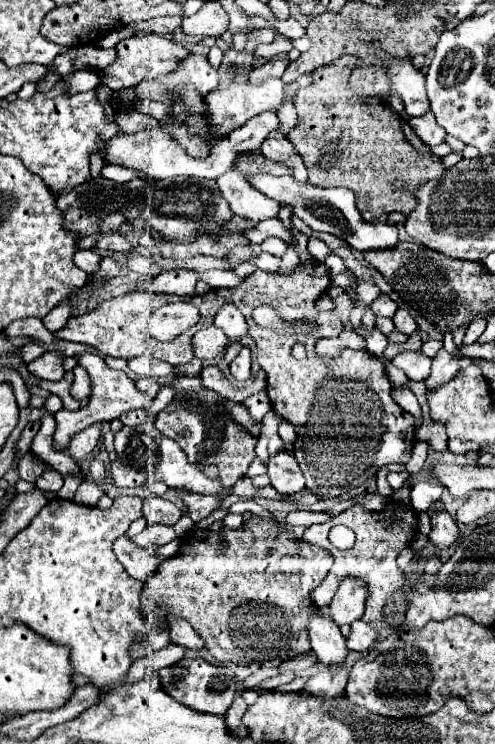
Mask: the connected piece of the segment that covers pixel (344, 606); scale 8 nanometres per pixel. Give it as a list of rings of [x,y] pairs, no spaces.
[[[346,577],[334,599],[330,601],[330,615],[336,625],[350,625],[356,619],[362,619],[366,609],[366,597],[370,595],[366,583],[358,577]]]

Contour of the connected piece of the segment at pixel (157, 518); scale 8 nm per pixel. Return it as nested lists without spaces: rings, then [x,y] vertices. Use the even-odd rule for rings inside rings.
[[[152,495],[144,505],[144,517],[148,523],[164,523],[174,525],[180,519],[182,512],[172,501]]]

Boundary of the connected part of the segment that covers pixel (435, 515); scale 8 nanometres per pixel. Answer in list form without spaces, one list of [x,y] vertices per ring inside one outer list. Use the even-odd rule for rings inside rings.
[[[432,511],[432,533],[430,533],[430,543],[434,543],[436,549],[448,549],[460,535],[454,517],[448,511]]]

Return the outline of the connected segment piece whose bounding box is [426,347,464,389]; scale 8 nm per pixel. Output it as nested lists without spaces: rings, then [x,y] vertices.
[[[460,347],[456,349],[456,353],[450,353],[450,351],[442,349],[442,351],[432,359],[432,371],[430,371],[428,379],[426,379],[426,387],[428,387],[428,389],[434,389],[434,387],[438,387],[438,385],[450,381],[450,379],[456,375],[458,363],[460,363],[462,357],[464,357],[464,355],[462,355]]]

